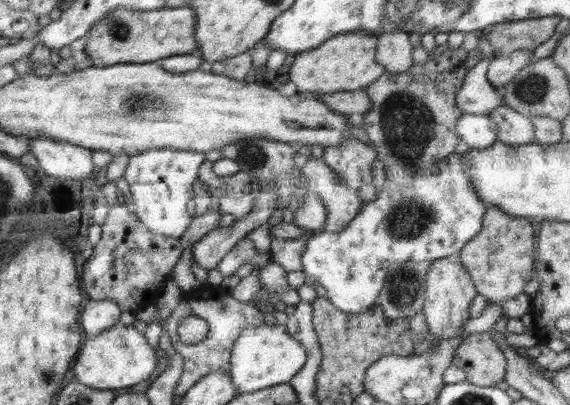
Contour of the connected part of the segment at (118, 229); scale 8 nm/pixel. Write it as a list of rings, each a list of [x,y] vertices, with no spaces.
[[[127,203],[110,207],[101,229],[102,237],[81,273],[84,291],[90,300],[109,299],[130,312],[172,275],[186,245],[178,238],[151,233]]]

